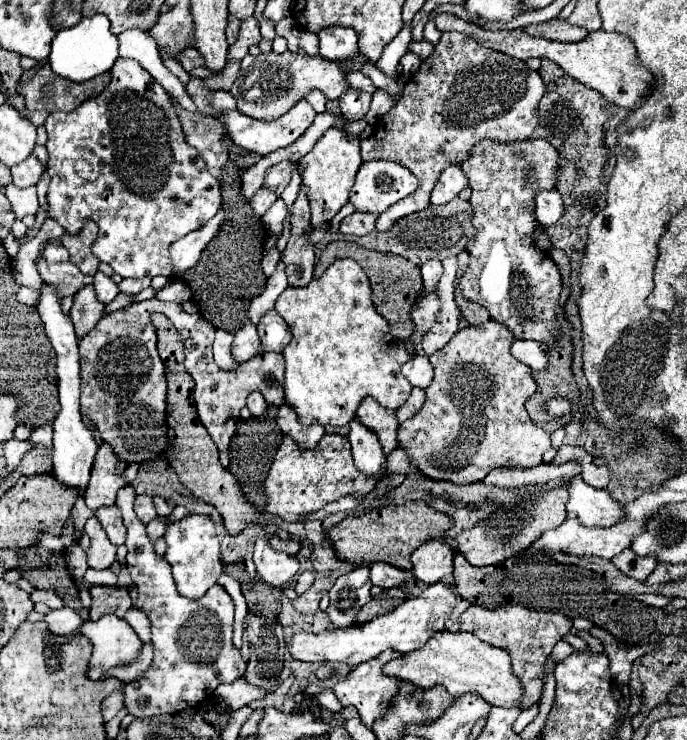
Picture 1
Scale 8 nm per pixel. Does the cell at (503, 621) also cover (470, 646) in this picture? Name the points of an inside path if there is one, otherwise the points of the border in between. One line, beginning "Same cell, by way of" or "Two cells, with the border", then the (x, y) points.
Two cells, with the border (460, 631), (471, 632), (471, 634), (475, 634), (483, 642), (488, 642), (490, 645), (508, 650), (511, 655), (513, 670), (520, 678)

